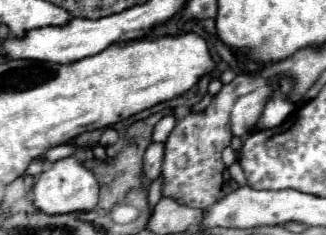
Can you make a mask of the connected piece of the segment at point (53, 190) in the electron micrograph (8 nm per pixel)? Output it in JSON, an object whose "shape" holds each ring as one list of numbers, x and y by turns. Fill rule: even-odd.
{"shape":[[66,157,50,163,36,179,30,191,32,203,44,215,66,215,76,211,92,211,98,205,98,181,94,173,82,165,78,157]]}

